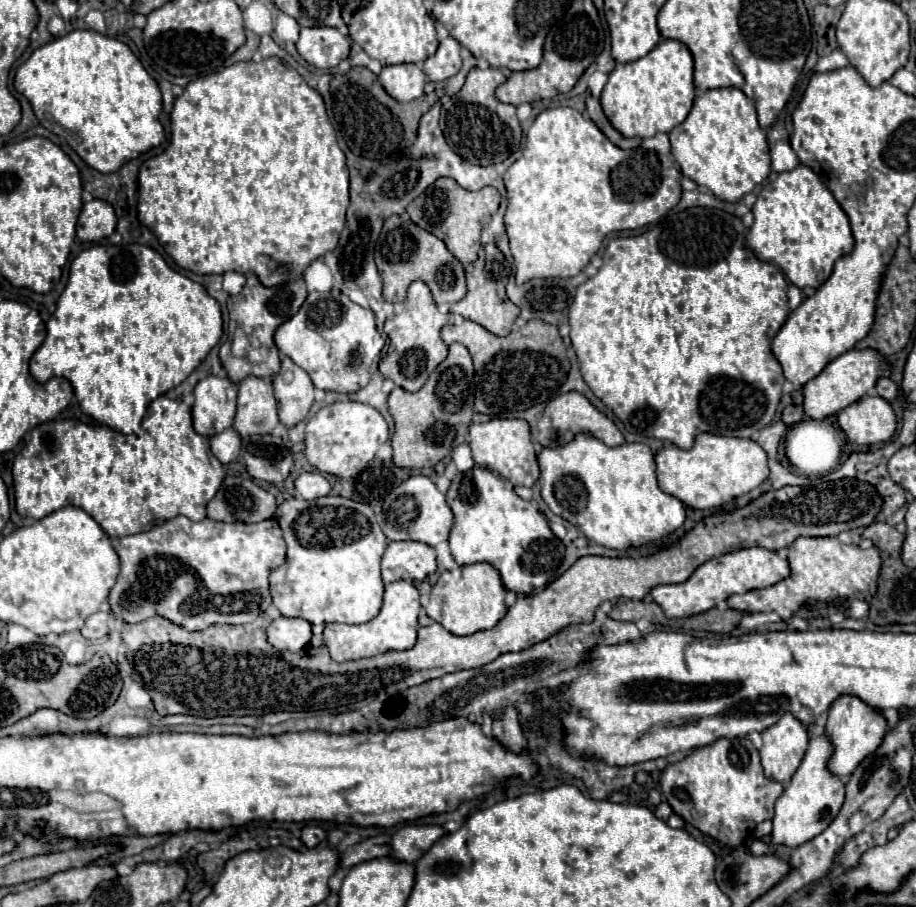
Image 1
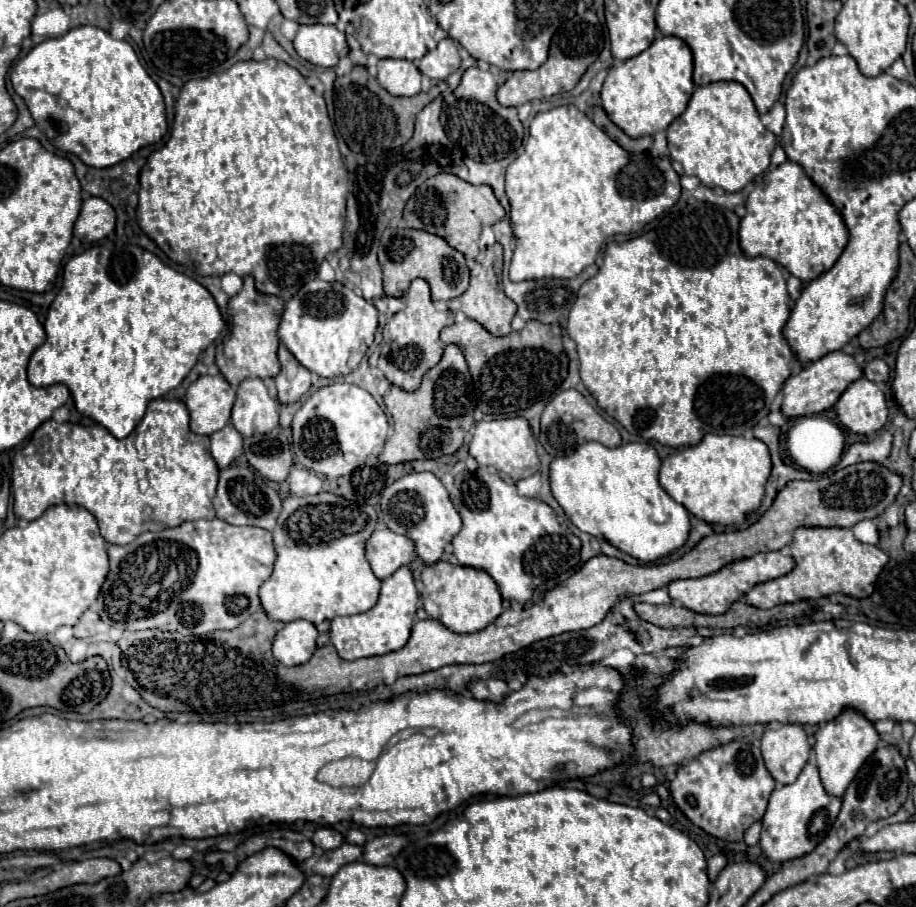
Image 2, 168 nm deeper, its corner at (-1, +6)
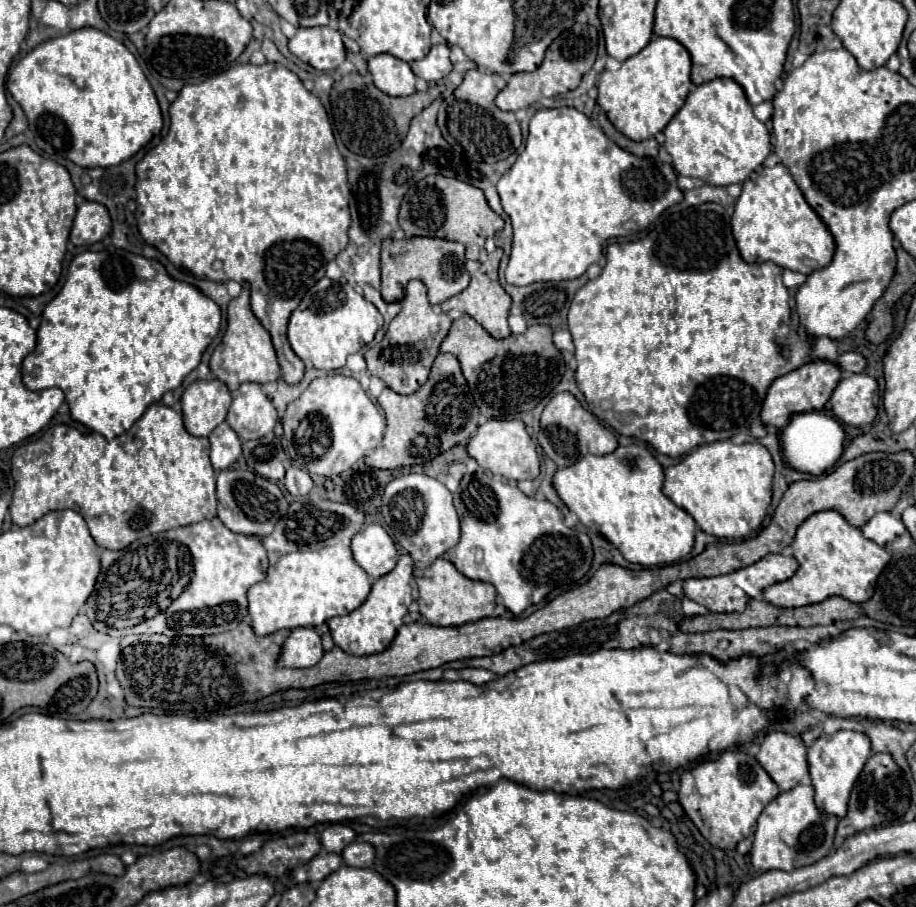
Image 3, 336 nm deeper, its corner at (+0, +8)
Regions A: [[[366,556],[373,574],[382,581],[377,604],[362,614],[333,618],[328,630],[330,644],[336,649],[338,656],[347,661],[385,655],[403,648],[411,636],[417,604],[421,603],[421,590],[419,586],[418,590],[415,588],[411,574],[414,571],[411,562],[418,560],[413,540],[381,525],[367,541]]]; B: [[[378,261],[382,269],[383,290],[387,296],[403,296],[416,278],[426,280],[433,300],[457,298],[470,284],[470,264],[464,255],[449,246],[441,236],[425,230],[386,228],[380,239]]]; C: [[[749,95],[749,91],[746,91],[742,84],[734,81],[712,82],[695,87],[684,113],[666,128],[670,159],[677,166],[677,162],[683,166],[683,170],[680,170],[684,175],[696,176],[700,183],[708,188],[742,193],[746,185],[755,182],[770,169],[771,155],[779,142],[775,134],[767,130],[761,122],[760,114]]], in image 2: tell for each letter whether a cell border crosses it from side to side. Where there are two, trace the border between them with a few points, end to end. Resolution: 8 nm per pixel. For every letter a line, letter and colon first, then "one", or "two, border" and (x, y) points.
A: two, border (412, 568), (402, 565), (381, 580)
B: one
C: one

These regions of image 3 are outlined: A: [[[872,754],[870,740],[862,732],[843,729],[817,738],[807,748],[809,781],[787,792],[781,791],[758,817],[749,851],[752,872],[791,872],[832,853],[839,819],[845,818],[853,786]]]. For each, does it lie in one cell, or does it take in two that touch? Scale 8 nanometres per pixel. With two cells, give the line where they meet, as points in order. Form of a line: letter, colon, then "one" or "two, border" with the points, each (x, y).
A: two, border (809, 781), (813, 788), (813, 801), (815, 805), (825, 813), (834, 815), (838, 819)

